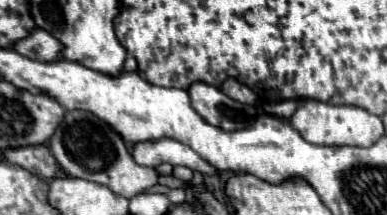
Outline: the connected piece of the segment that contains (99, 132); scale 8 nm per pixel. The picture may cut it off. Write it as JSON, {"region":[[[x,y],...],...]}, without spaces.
{"region":[[[67,111],[63,123],[57,127],[49,141],[49,149],[57,163],[63,167],[63,171],[71,177],[107,185],[111,191],[127,199],[157,185],[157,171],[151,167],[137,165],[125,149],[125,143],[119,133],[115,133],[115,129],[111,129],[105,121],[87,111]]]}

